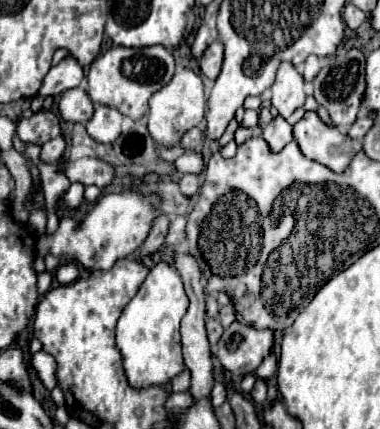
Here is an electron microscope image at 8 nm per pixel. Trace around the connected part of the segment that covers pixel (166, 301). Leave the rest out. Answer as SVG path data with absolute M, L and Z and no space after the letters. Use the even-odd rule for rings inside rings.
M155 265L117 321L115 343L121 351L123 369L131 387L147 389L153 385L167 385L175 375L185 369L181 355L179 323L187 311L187 305L189 299L185 295L183 281L173 265Z

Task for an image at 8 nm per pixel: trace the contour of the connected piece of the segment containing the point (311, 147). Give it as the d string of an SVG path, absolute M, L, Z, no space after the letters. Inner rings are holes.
M315 111L305 113L305 117L293 127L293 135L305 157L335 173L343 173L355 153L363 147L359 139L341 133L335 125L323 123Z

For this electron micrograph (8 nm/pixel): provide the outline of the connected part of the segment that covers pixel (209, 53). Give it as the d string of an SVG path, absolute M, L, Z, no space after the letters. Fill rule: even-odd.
M217 41L217 43L211 43L211 45L207 47L205 55L203 55L201 61L199 61L199 67L201 67L201 73L203 73L207 79L215 81L217 75L221 73L221 65L223 65L223 43Z

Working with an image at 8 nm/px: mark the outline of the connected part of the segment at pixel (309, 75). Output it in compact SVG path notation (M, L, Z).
M311 55L311 57L307 57L307 59L305 59L303 69L301 69L301 75L303 75L303 79L305 79L305 81L313 81L313 79L317 77L319 69L321 69L321 61L319 61L319 57Z

